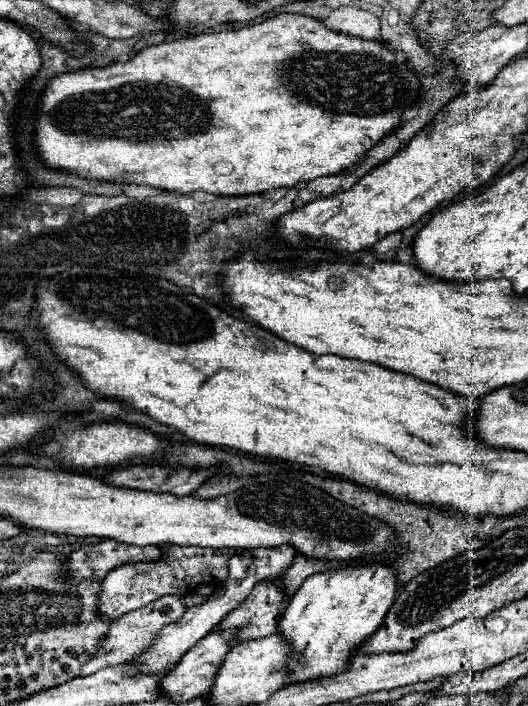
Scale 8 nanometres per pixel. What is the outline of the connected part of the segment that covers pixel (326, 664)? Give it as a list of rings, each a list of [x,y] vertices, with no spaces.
[[[368,562],[308,576],[284,610],[278,628],[292,644],[292,682],[344,672],[352,652],[380,628],[398,594],[394,566]]]

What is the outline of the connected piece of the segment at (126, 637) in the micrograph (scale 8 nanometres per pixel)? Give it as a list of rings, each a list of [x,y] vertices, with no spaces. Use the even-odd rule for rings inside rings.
[[[168,594],[168,596],[162,596],[162,598],[154,600],[154,602],[150,602],[144,608],[138,608],[138,610],[128,612],[122,618],[114,620],[114,624],[110,626],[110,632],[106,634],[106,638],[104,638],[104,642],[100,646],[102,650],[98,650],[98,654],[86,666],[82,666],[80,676],[94,674],[100,668],[114,666],[114,664],[124,664],[124,662],[130,662],[130,660],[142,656],[156,642],[158,630],[162,630],[168,624],[178,622],[178,618],[182,618],[184,612],[186,612],[186,604],[182,602],[182,596],[170,596]]]

